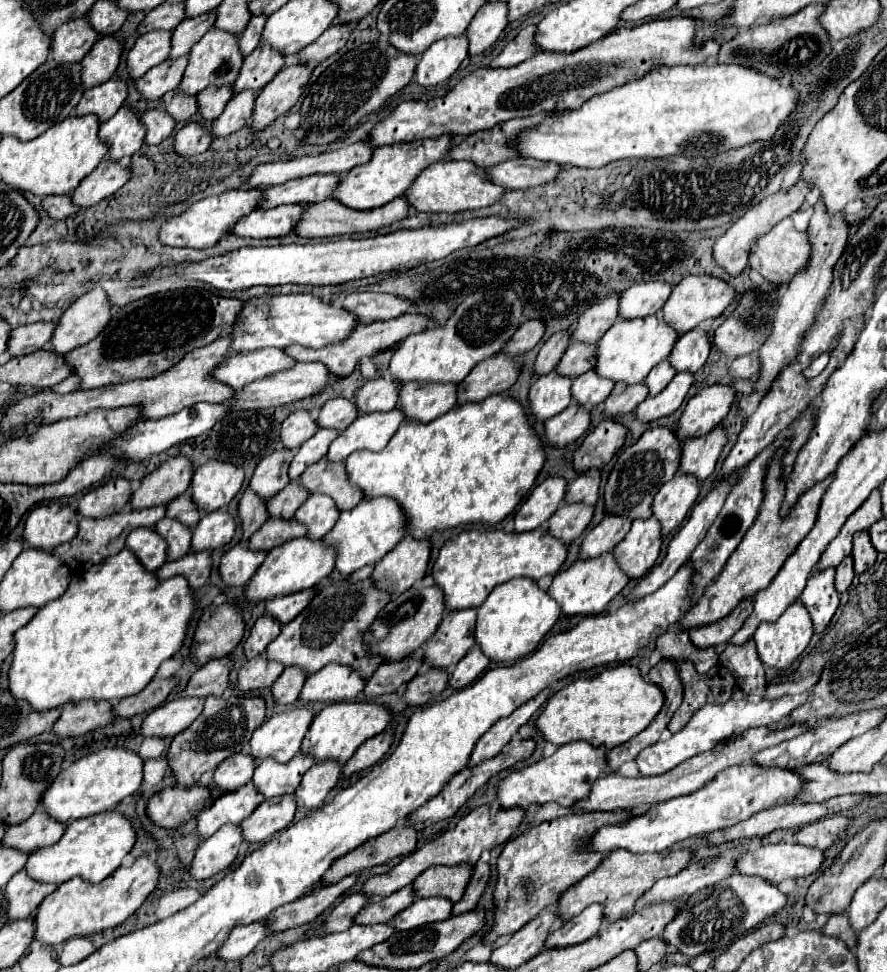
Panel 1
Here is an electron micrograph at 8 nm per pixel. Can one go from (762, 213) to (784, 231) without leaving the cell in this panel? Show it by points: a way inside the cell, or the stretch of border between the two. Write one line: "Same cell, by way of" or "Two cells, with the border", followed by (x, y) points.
Two cells, with the border (748, 269), (749, 252), (752, 250), (755, 240), (769, 233), (776, 223), (790, 216)

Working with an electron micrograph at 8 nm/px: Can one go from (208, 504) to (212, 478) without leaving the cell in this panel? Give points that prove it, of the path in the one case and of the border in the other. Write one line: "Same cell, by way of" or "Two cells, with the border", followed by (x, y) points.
Same cell, by way of (214, 491)

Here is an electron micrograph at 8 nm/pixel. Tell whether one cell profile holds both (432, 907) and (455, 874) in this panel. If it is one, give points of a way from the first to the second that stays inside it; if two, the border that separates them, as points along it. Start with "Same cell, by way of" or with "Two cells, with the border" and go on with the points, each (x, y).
Two cells, with the border (417, 898), (445, 897), (446, 899), (455, 902)

